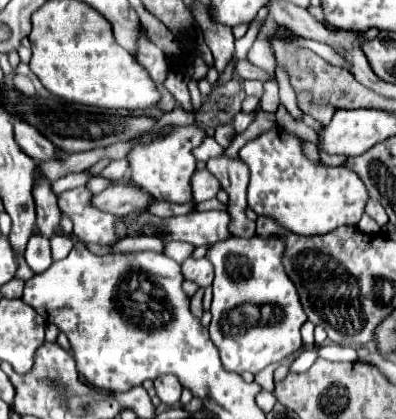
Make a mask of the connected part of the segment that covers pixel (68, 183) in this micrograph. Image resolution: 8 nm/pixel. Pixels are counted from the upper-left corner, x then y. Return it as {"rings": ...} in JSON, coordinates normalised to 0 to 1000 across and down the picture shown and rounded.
{"rings":[[[220,411],[172,415],[169,420],[157,422],[144,432],[134,434],[131,453],[141,465],[149,465],[167,453],[215,444],[220,430],[230,420],[232,415],[222,415]]]}

